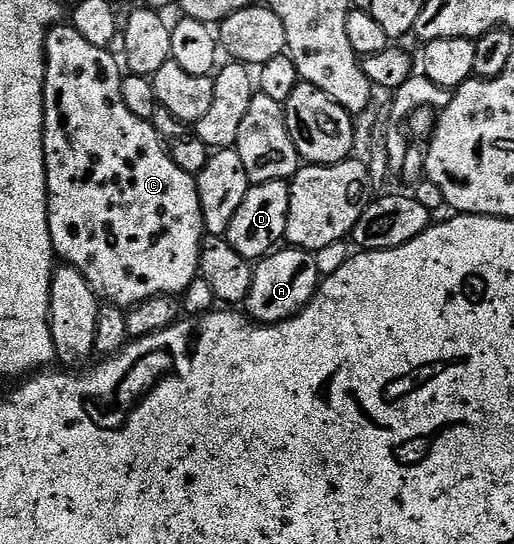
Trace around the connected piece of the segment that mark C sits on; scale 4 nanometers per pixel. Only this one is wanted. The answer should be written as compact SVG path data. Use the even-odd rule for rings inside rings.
M59 23L46 36L46 78L42 92L44 95L42 142L44 143L44 159L46 160L48 227L52 235L54 252L65 264L76 267L76 271L80 271L80 275L84 275L84 279L88 279L92 291L103 302L133 307L139 305L141 301L147 301L153 297L181 295L188 287L188 283L192 283L200 276L198 264L200 263L204 226L195 174L180 171L180 167L176 167L176 163L170 158L163 138L159 137L153 124L132 115L132 111L128 111L122 94L123 76L124 69L119 58L110 55L107 49L101 49L88 43L88 39L84 39L84 35L80 35L80 31L76 31L73 24Z

